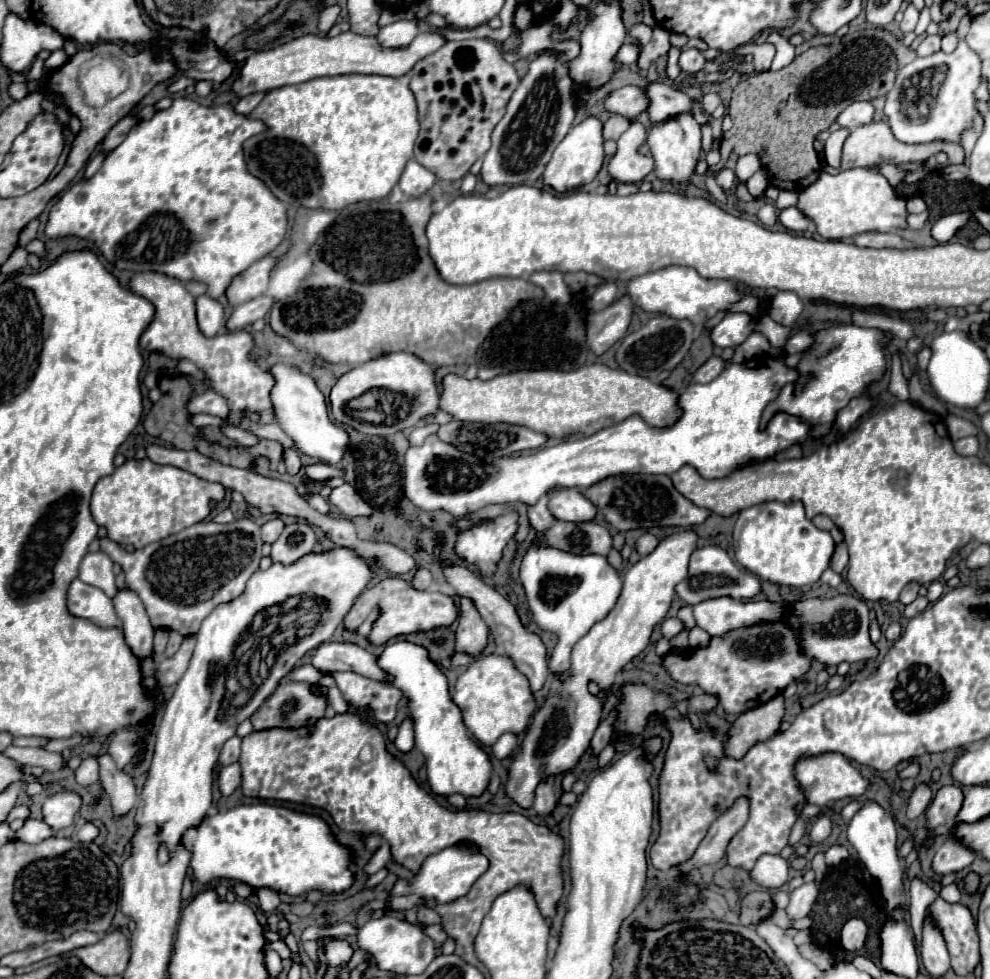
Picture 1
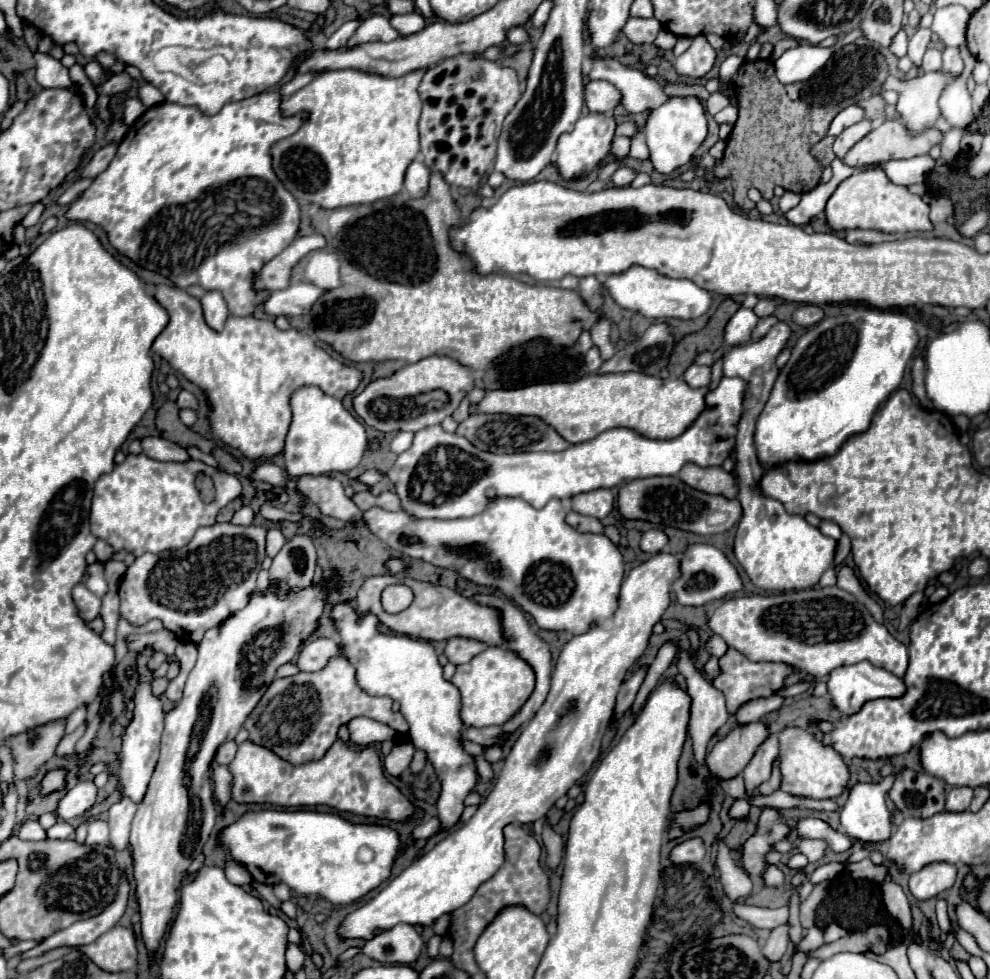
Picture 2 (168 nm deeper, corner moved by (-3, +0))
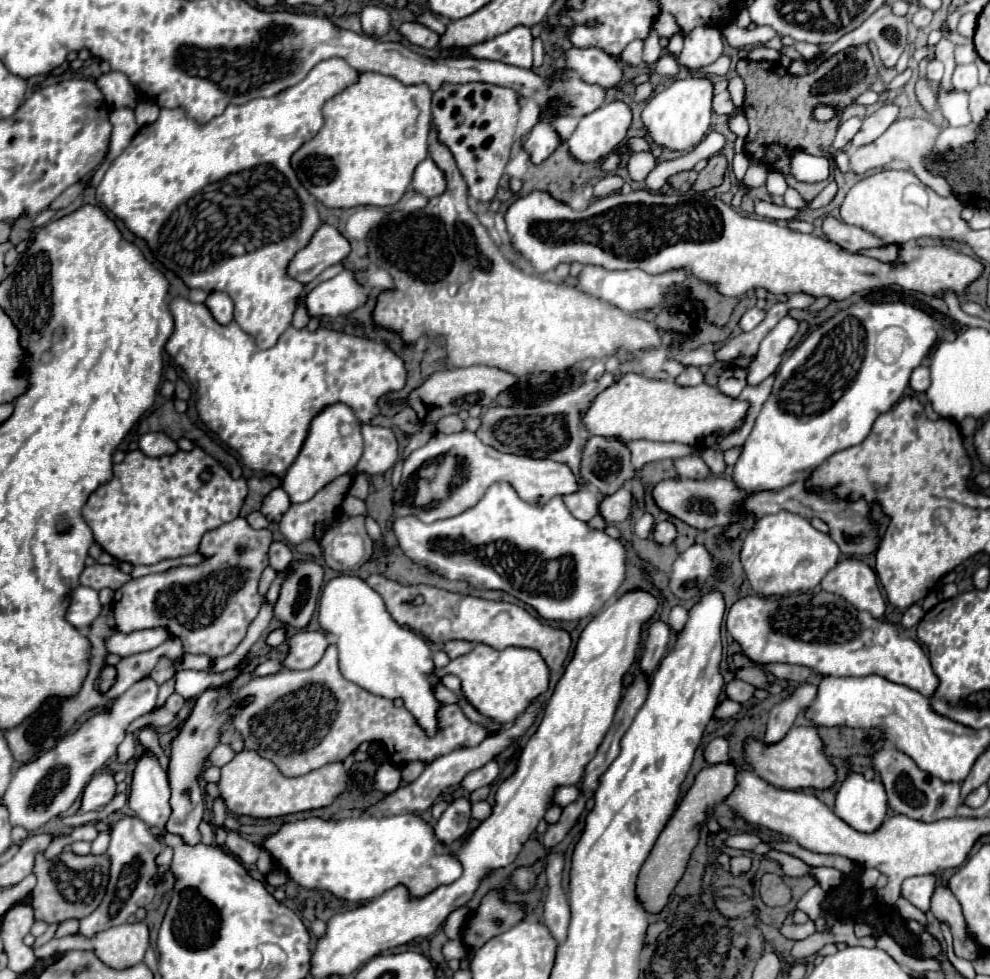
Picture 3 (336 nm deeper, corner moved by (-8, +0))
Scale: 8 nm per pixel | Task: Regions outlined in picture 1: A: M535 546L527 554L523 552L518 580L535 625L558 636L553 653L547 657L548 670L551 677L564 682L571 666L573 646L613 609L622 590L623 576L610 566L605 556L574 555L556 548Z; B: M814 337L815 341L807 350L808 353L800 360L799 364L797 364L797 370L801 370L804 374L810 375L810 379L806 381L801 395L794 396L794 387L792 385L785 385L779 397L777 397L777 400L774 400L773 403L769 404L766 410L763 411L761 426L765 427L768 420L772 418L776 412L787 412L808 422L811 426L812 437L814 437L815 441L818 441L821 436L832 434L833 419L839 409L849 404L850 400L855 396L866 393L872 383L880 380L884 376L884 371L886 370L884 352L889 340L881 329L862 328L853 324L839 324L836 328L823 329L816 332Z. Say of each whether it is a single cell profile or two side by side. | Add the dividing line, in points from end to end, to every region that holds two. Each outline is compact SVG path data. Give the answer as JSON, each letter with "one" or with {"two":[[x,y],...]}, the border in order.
{"A":"one","B":"one"}

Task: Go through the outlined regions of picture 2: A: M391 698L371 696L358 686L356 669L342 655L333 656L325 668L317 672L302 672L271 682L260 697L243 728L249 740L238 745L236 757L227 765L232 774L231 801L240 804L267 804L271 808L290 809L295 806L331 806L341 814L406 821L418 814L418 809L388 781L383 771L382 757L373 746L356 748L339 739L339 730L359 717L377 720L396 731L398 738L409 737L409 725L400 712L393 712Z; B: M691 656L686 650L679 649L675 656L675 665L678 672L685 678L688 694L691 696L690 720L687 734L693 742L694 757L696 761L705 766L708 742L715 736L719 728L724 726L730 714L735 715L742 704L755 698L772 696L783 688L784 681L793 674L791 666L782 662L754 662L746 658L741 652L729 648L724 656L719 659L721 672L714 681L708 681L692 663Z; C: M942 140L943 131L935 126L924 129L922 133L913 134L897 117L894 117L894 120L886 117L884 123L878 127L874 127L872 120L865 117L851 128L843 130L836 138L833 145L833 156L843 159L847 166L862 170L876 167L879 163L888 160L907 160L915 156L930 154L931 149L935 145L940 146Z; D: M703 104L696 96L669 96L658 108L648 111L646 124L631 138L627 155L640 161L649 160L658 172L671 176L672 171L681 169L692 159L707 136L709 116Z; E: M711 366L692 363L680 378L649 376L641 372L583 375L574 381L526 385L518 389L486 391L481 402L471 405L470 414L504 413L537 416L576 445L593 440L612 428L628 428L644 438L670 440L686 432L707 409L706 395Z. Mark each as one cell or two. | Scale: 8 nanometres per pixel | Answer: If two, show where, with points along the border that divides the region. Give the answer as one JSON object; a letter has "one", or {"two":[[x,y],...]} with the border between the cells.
{"A":{"two":[[338,738],[322,757],[297,765],[285,761],[266,747],[249,741]]},"B":{"two":[[711,681],[723,695],[729,714]]},"C":{"two":[[875,128],[864,135],[843,156],[843,159]]},"D":{"two":[[642,129],[649,151],[649,159]]},"E":{"two":[[681,376],[691,387],[707,387]]}}

